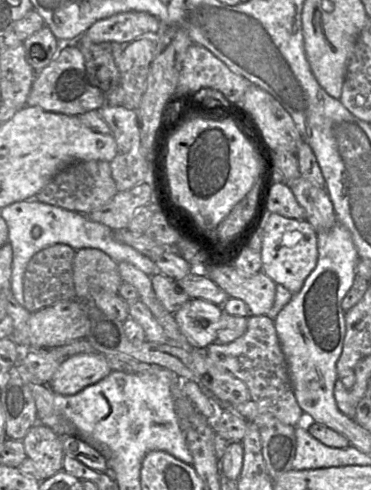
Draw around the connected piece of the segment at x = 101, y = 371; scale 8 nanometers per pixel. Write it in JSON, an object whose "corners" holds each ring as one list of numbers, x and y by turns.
{"corners":[[80,353,62,361,49,383,57,394,74,395,105,378,111,371,105,355]]}

